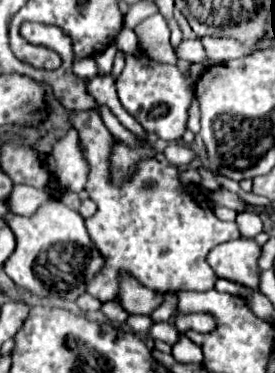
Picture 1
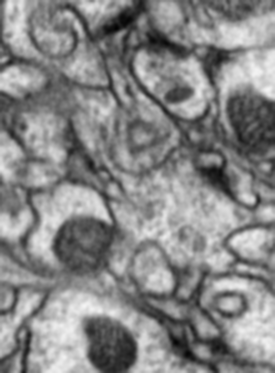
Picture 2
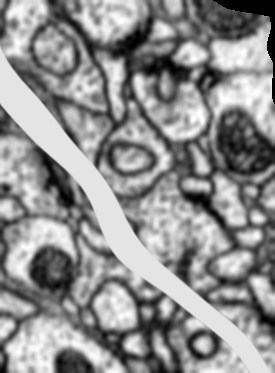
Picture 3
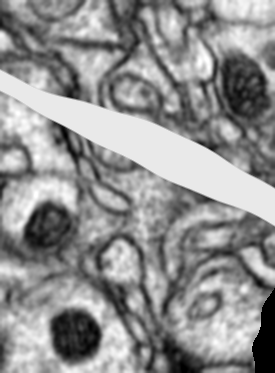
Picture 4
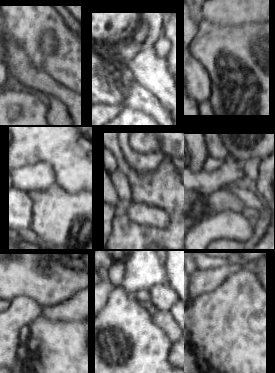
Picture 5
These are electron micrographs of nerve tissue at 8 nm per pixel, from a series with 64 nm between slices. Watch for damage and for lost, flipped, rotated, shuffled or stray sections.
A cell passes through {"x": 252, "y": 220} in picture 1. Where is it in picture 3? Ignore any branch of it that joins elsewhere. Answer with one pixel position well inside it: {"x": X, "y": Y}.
{"x": 251, "y": 237}

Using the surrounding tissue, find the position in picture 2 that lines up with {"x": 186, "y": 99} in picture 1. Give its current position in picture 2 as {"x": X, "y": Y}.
{"x": 204, "y": 82}

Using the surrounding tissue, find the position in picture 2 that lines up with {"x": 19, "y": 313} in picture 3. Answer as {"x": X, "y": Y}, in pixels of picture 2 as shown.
{"x": 44, "y": 288}

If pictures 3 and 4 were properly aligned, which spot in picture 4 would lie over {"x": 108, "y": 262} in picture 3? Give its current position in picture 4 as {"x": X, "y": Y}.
{"x": 119, "y": 218}

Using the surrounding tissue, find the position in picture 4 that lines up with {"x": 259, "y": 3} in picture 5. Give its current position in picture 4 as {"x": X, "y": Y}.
{"x": 262, "y": 0}

